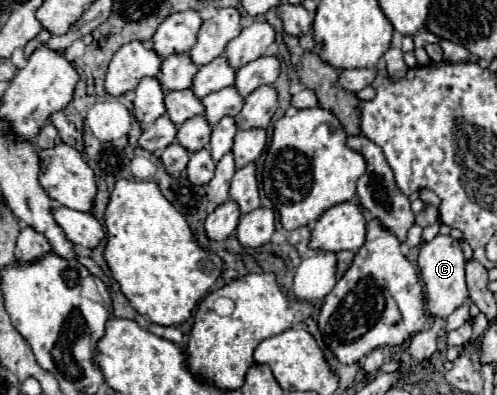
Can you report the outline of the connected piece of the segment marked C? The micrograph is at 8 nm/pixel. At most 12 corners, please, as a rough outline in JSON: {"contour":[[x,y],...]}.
{"contour":[[435,236],[417,258],[427,308],[447,318],[469,296],[465,256]]}

